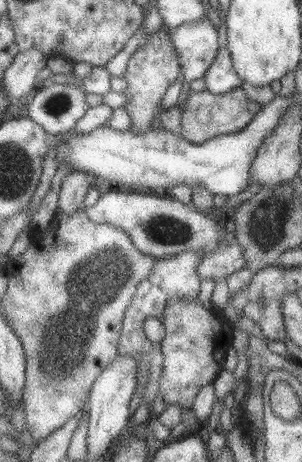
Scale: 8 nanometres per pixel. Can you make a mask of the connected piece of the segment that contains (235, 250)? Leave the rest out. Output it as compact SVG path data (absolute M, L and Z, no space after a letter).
M231 232L223 244L207 254L197 265L197 276L201 279L219 280L227 278L234 272L245 269L245 258L239 241L233 238Z

